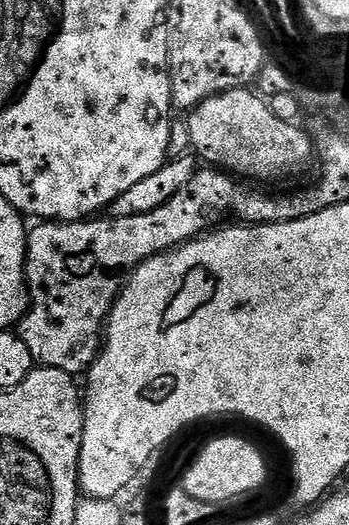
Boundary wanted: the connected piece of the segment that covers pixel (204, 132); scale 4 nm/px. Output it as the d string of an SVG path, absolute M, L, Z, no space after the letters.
M247 87L208 97L187 118L191 149L199 153L198 158L242 178L259 181L281 179L299 172L315 155L312 136L309 137L298 124L279 119L272 113L270 104Z

